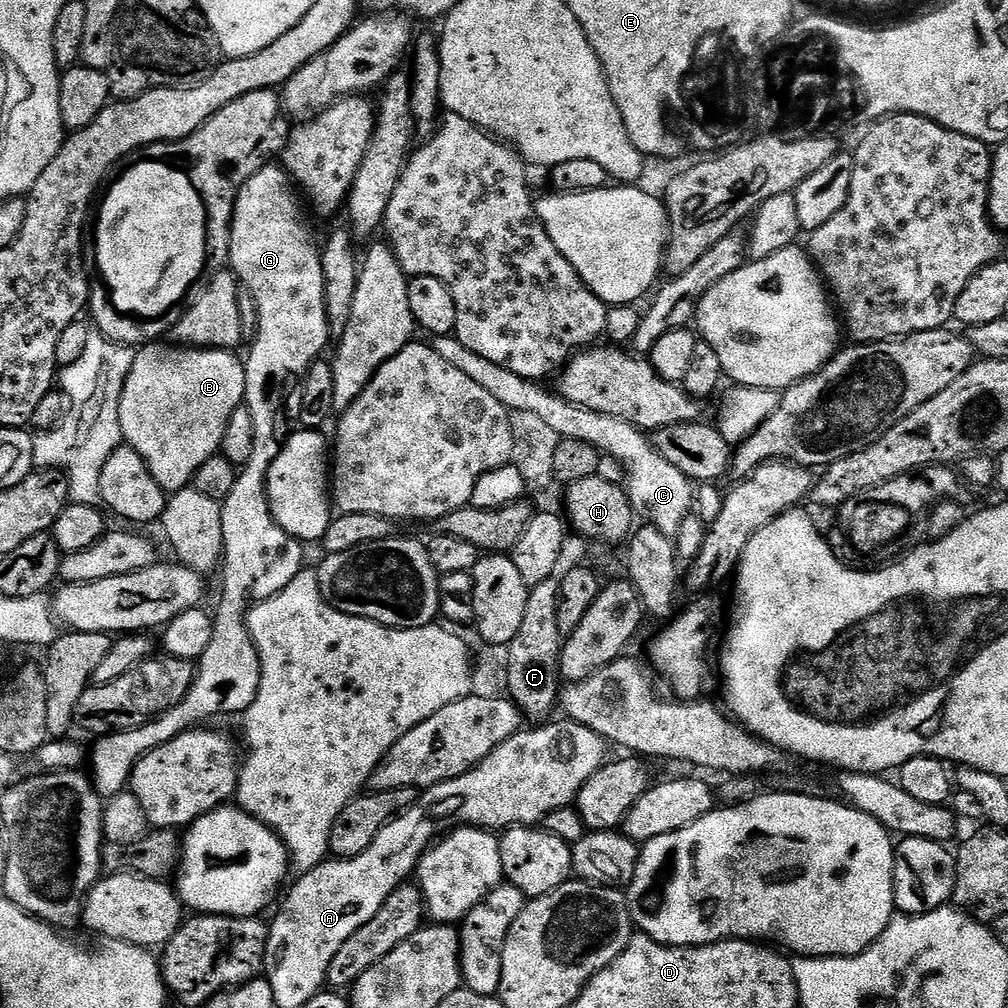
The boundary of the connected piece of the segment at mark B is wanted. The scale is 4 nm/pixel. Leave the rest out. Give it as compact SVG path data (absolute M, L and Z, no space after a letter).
M149 342L137 351L134 358L134 366L130 366L130 374L126 374L126 382L122 386L122 398L120 399L120 425L124 435L123 443L129 448L138 450L150 470L154 474L154 482L164 488L165 493L180 492L191 485L193 478L198 474L202 465L211 456L220 452L220 443L226 434L226 422L230 422L230 414L244 404L244 365L245 361L236 357L237 353L222 348L193 348L191 346L173 346L168 342Z

